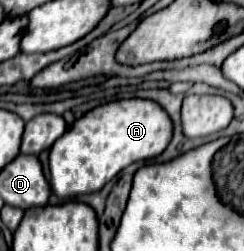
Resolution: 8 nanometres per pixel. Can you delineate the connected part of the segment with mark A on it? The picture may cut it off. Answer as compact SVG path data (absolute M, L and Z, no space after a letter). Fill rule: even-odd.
M123 99L95 107L77 119L51 147L49 171L53 195L59 199L73 199L77 195L101 191L103 185L127 165L161 155L169 145L171 135L171 119L155 101Z

